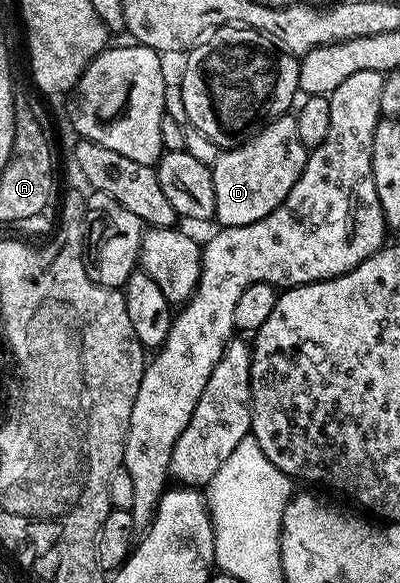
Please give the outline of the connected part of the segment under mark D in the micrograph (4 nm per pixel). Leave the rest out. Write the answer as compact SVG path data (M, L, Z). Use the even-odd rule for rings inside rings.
M287 112L274 122L269 122L254 138L248 139L243 146L231 146L219 153L212 167L212 184L216 188L216 208L214 218L219 227L243 226L256 224L256 220L264 220L292 192L292 184L300 180L304 172L308 148L300 140L300 132L296 132L294 114Z

